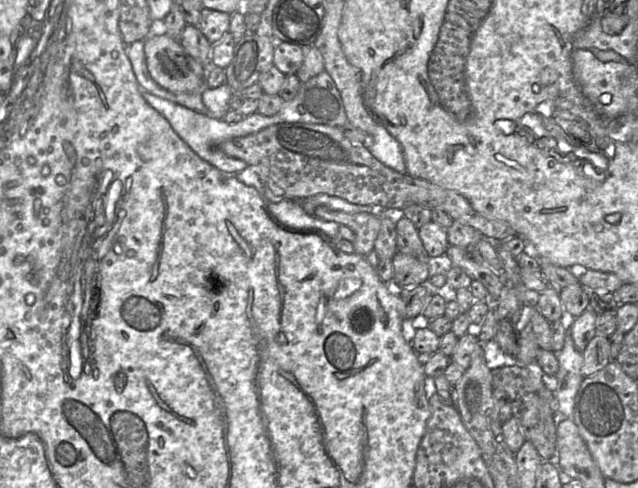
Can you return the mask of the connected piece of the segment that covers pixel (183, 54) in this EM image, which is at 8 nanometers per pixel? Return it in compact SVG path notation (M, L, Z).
M164 34L143 41L148 72L160 87L173 93L202 90L209 66L190 56L179 40Z

